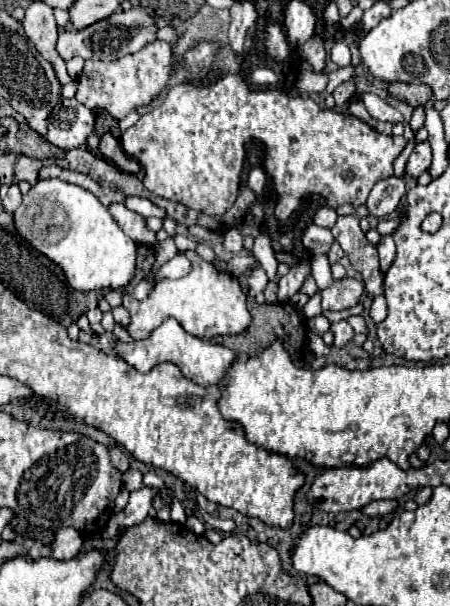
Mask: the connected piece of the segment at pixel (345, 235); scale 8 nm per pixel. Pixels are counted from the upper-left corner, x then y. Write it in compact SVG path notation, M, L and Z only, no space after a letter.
M359 206L355 214L341 216L331 228L335 240L341 244L345 254L351 260L351 266L363 276L365 292L369 298L383 294L383 276L379 272L379 254L377 246L365 238L365 232L359 226L359 220L367 216L367 208Z

